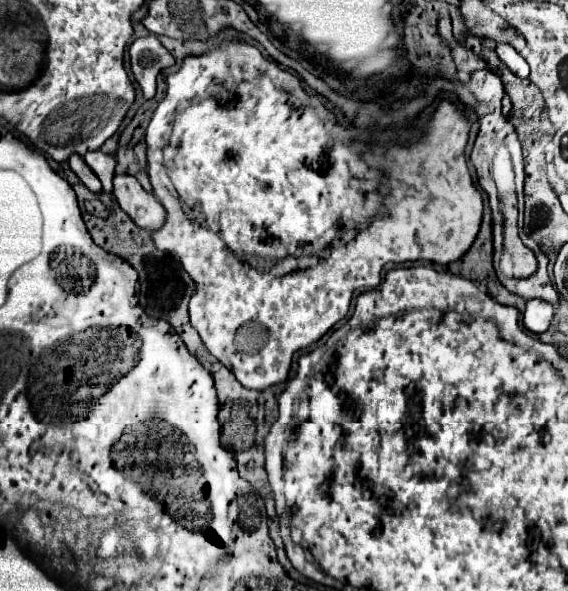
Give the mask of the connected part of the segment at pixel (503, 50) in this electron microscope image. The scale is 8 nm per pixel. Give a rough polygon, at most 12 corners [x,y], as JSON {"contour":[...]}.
{"contour":[[509,43],[497,45],[499,59],[519,77],[529,77],[527,61]]}

